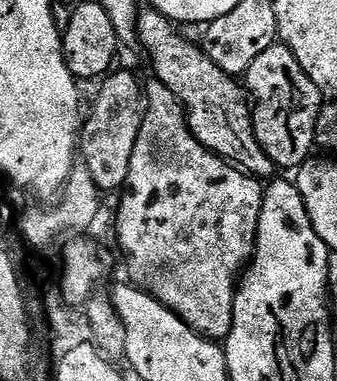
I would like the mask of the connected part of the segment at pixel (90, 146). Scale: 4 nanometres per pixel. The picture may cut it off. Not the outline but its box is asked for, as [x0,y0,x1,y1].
[78,72,145,194]

